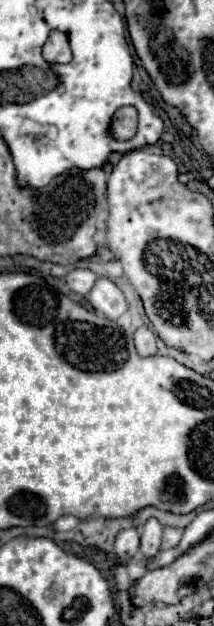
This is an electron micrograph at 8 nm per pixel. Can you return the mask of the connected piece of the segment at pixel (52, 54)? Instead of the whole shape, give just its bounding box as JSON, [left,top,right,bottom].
[43,32,71,64]

